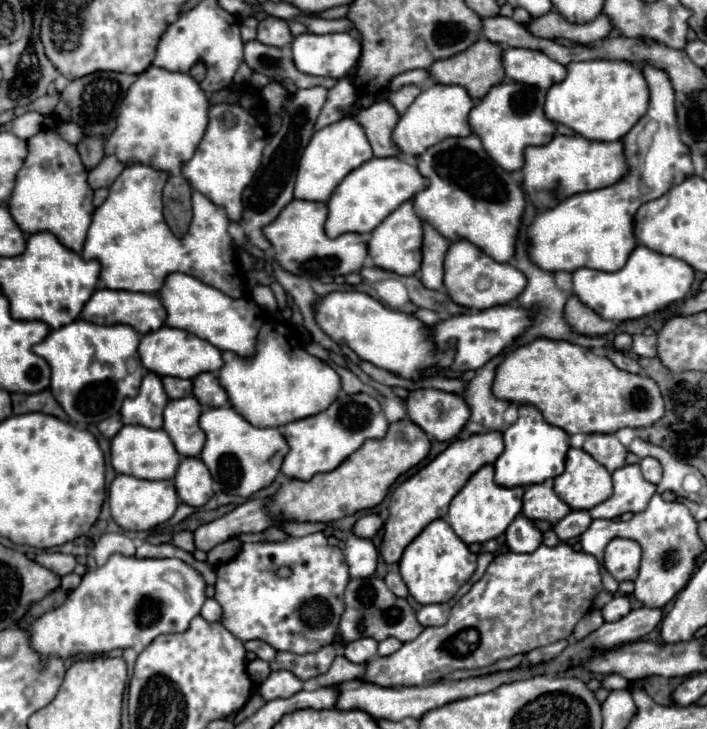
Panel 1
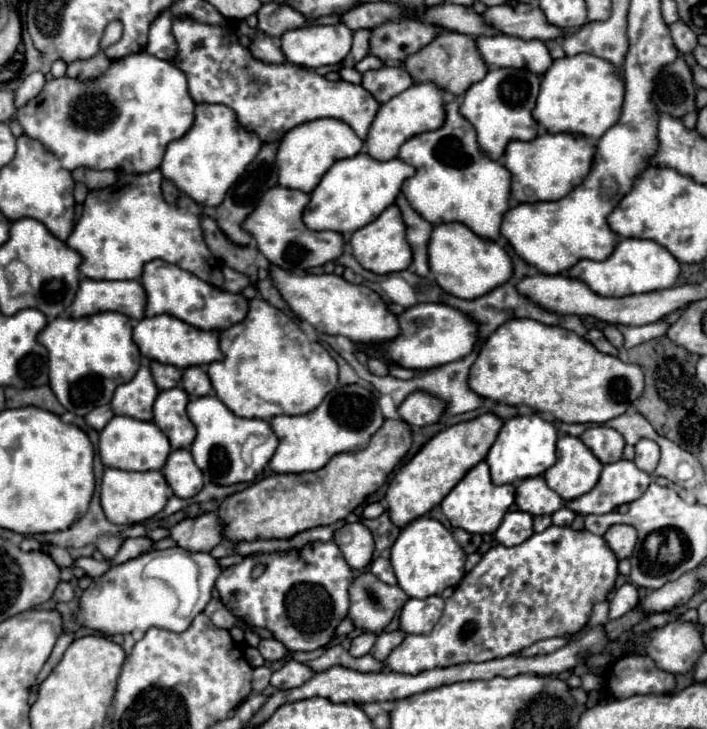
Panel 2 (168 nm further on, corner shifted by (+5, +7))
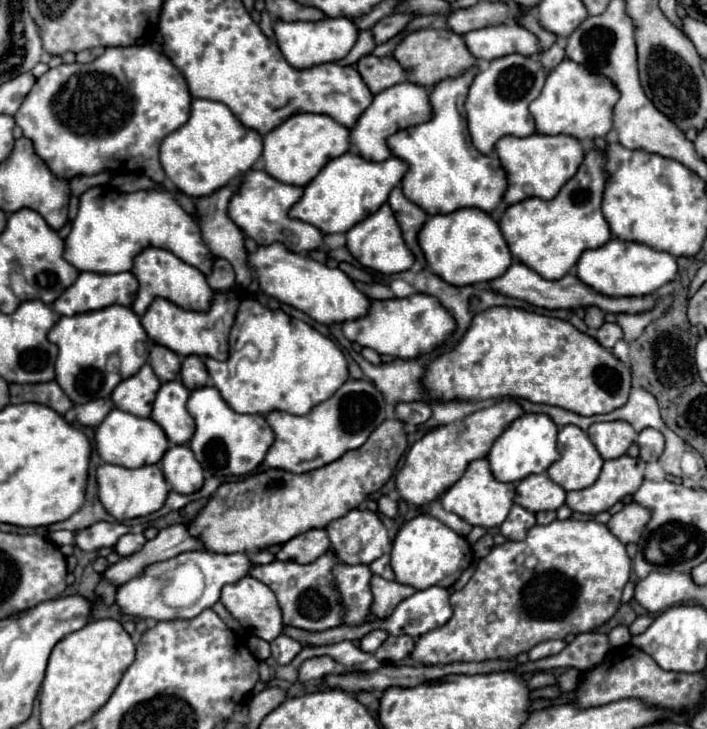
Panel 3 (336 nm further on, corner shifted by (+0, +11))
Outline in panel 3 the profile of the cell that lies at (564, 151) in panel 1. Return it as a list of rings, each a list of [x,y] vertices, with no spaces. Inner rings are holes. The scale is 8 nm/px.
[[[507,135],[501,141],[497,141],[497,155],[499,161],[507,173],[509,187],[503,197],[505,203],[513,205],[517,201],[523,201],[525,197],[539,197],[539,199],[553,199],[561,185],[577,173],[581,161],[585,159],[583,143],[571,135],[529,135],[529,137],[513,137]]]

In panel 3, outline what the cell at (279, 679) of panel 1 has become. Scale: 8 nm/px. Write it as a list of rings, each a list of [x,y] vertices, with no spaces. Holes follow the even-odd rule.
[[[315,657],[315,659],[307,659],[299,671],[297,671],[297,679],[301,683],[307,681],[315,681],[315,679],[323,679],[325,675],[333,673],[337,669],[337,663],[331,657]]]

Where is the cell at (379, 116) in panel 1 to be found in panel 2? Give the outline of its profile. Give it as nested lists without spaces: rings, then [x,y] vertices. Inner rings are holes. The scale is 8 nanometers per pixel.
[[[176,17],[176,21],[172,21],[172,35],[176,37],[176,45],[178,45],[178,51],[172,63],[180,71],[184,71],[188,79],[188,93],[194,99],[194,103],[226,105],[228,109],[236,113],[236,119],[240,121],[240,125],[244,125],[244,129],[248,131],[254,131],[262,141],[278,141],[282,133],[290,131],[292,127],[320,119],[320,117],[340,119],[348,123],[360,139],[366,139],[368,129],[378,113],[380,103],[362,85],[352,85],[342,79],[328,81],[316,71],[306,69],[306,67],[296,67],[292,63],[274,65],[274,63],[264,63],[264,61],[254,59],[252,53],[240,45],[238,33],[230,23],[228,27],[222,27],[222,25],[204,25],[204,23],[192,21],[192,17]]]

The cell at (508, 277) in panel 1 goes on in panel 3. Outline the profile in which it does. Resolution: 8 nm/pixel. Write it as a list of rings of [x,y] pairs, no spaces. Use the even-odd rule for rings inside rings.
[[[459,209],[449,215],[433,215],[421,229],[421,249],[427,265],[443,281],[455,287],[467,287],[501,277],[511,265],[511,251],[491,215],[479,209]]]

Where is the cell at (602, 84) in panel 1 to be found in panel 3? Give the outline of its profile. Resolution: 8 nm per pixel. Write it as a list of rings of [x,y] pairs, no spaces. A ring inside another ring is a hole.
[[[563,59],[549,75],[541,95],[529,105],[535,117],[537,133],[543,135],[571,135],[577,139],[605,137],[613,127],[613,107],[619,99],[619,91],[611,79],[599,73],[591,73],[585,65],[571,59]]]

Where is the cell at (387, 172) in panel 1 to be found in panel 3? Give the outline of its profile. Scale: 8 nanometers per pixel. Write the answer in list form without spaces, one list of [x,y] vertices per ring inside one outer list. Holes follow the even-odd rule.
[[[349,151],[325,165],[321,173],[305,187],[305,193],[297,205],[289,211],[291,217],[315,225],[323,233],[347,233],[357,221],[373,215],[383,203],[387,203],[389,193],[401,183],[405,175],[405,161],[399,157],[389,157],[381,163],[367,161],[359,153]]]

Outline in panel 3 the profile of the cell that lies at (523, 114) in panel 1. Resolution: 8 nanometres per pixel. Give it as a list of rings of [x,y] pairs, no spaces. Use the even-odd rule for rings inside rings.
[[[507,55],[493,59],[485,71],[475,75],[465,101],[465,111],[473,145],[483,155],[491,155],[495,151],[495,143],[505,135],[529,137],[535,133],[535,121],[529,113],[529,103],[539,97],[545,77],[547,73],[539,57],[523,55]]]

